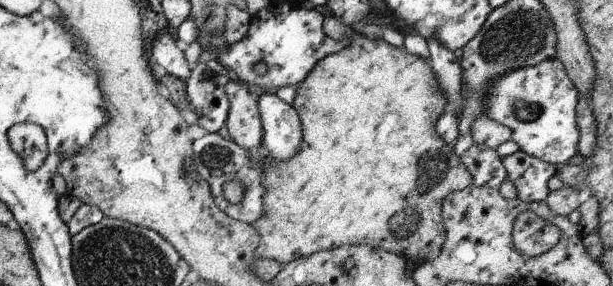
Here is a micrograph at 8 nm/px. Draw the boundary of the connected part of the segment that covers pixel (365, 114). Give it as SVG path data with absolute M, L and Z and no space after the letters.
M336 17L324 20L324 33L334 41L350 38L350 45L344 47L342 51L328 55L314 65L314 69L308 73L308 77L297 86L296 95L291 105L296 110L302 126L302 143L296 149L296 155L288 157L288 161L276 161L270 155L262 157L266 163L266 169L262 173L262 185L264 185L264 195L262 195L262 207L264 215L252 223L252 227L260 235L260 243L256 249L256 257L260 259L273 259L280 265L308 257L319 251L330 251L331 249L342 247L342 245L369 245L374 248L385 248L396 255L400 255L406 261L418 261L420 264L434 261L441 254L445 241L444 222L442 221L442 203L446 195L470 187L472 175L460 161L451 144L446 143L442 137L436 133L436 121L444 113L446 107L446 95L438 87L438 81L432 73L427 59L416 57L408 53L405 49L393 47L382 38L368 39L368 36L346 27L346 22L342 23Z

